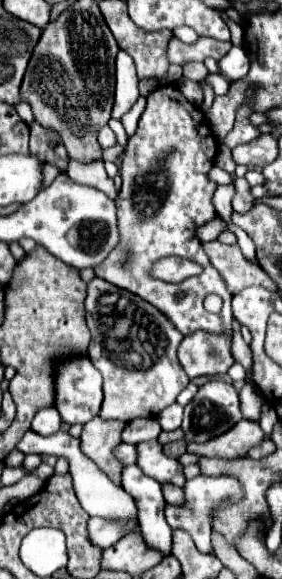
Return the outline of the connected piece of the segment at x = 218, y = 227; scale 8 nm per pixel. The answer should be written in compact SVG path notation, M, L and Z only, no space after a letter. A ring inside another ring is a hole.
M214 220L206 226L202 226L202 230L198 230L198 238L202 238L202 242L210 242L210 240L216 240L224 230L228 230L226 222L222 220Z

